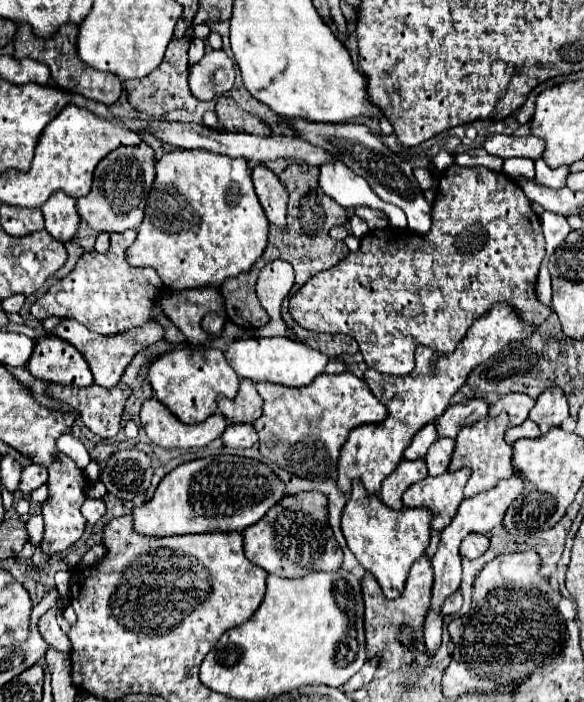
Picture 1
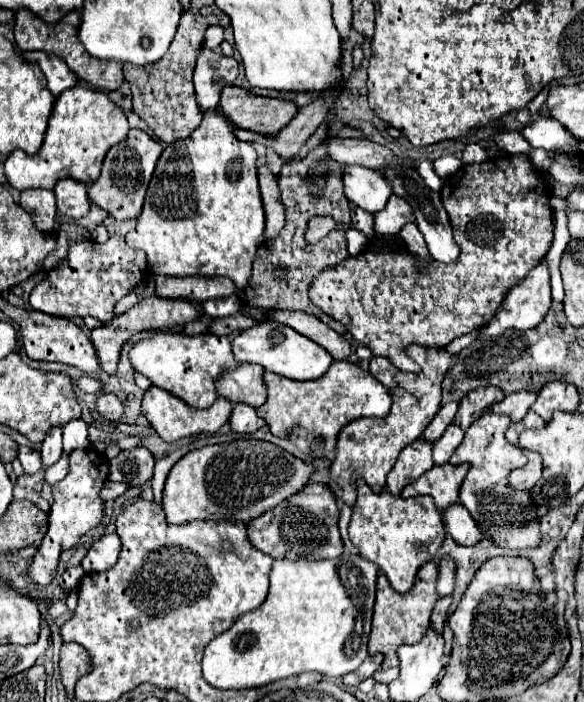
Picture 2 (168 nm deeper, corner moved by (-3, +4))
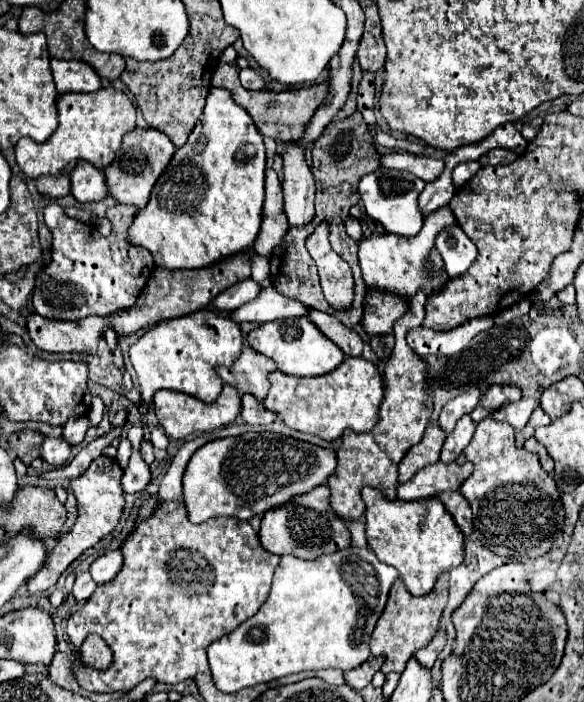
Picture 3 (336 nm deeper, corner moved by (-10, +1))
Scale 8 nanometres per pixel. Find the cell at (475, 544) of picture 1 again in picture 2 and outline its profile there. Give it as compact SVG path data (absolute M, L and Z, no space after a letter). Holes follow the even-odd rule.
M459 501L445 509L443 519L447 533L455 539L455 543L463 547L473 547L477 541L481 541L481 531L477 529L477 523Z

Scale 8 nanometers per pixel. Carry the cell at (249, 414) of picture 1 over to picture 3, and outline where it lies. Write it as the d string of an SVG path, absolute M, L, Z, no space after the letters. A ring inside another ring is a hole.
M246 346L242 348L242 354L232 368L226 368L226 366L216 368L216 372L226 384L234 386L240 394L248 392L256 396L256 400L260 402L268 396L268 390L270 390L268 374L274 370L276 370L276 364L270 358L260 356L256 350Z

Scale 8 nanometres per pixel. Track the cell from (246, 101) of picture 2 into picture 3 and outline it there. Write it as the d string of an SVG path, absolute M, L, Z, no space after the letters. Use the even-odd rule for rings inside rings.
M220 62L214 76L212 76L212 86L226 88L232 94L232 100L242 106L254 120L258 132L262 136L274 136L280 142L296 142L308 120L312 118L314 110L320 106L324 96L328 94L328 82L320 86L310 86L310 88L300 88L300 90L288 90L288 92L256 92L256 90L246 90L240 80L238 80L238 68L232 64Z

